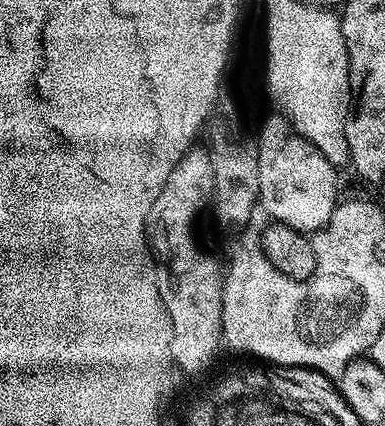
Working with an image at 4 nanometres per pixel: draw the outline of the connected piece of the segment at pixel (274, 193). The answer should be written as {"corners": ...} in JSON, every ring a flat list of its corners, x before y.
{"corners":[[267,127,258,134,258,204,266,211,268,218,276,224,291,227,299,233,313,235,317,230,327,225,335,209,339,195,337,195,336,166,328,163,324,156,315,150,311,144,298,136,291,138,277,127]]}

